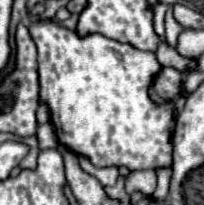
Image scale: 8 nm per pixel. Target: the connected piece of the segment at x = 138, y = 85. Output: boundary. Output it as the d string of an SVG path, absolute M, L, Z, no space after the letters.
M38 20L30 24L28 30L38 48L40 102L48 106L50 120L62 146L78 156L86 156L98 168L126 166L134 172L172 164L172 102L154 106L148 98L148 84L160 70L160 64L152 52L142 52L130 44L122 44L98 34L78 36L78 32L68 30L56 20Z

